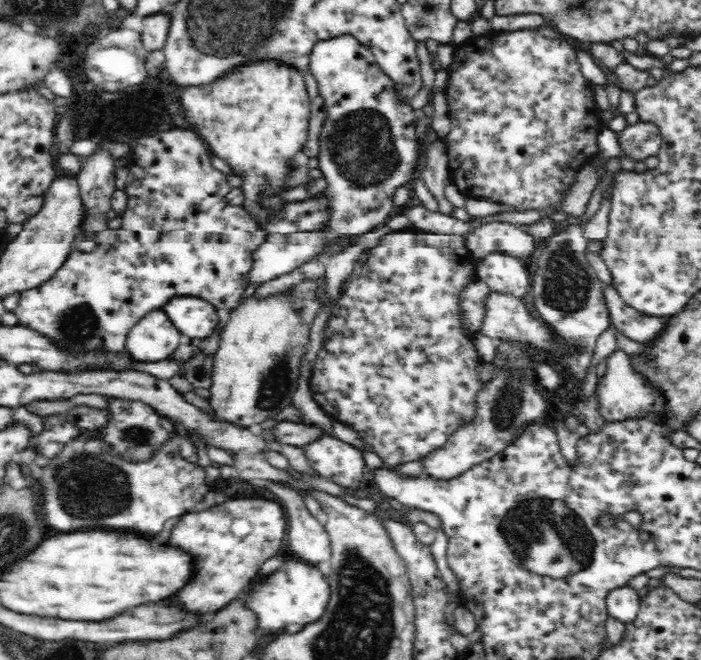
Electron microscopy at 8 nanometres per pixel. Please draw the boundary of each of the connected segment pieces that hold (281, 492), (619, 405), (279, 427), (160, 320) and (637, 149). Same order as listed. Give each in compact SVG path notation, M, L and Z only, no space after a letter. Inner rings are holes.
M262 481L264 486L276 494L288 520L288 542L293 554L308 564L331 560L330 539L323 527L306 507L302 492L290 483Z
M619 347L616 350L618 352L612 354L608 362L603 362L604 366L608 366L608 370L602 370L595 390L598 414L602 416L604 424L653 419L652 414L663 413L666 409L666 398L662 400L662 392L658 392L654 383L647 382L646 376L642 376L640 372L636 372L634 366L630 366L630 358ZM626 364L630 368L624 368Z
M281 421L267 434L267 437L270 439L270 434L273 434L277 442L281 442L282 445L289 444L303 448L306 444L310 444L311 441L318 440L324 433L326 433L326 430L314 423L299 422L296 424Z
M154 309L130 328L125 338L125 350L138 362L158 362L173 355L183 341L183 334L171 322L166 311Z
M639 121L620 132L621 150L625 156L635 161L643 161L648 156L658 155L661 144L661 132L658 125L650 121Z

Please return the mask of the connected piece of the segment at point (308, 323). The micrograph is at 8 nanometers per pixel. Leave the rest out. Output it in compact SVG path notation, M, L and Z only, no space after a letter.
M324 276L315 279L302 279L289 289L266 295L265 297L246 297L240 306L223 318L223 327L219 334L219 347L213 355L212 393L210 404L216 415L224 421L230 421L238 427L249 427L275 418L284 408L292 406L294 392L298 390L300 367L310 344L310 330L316 316L322 310L322 301L316 292L325 286Z

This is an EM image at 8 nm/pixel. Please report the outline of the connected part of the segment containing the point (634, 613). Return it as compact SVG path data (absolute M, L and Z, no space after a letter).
M630 584L612 590L606 600L609 616L622 621L624 624L633 622L637 618L640 605L640 594Z

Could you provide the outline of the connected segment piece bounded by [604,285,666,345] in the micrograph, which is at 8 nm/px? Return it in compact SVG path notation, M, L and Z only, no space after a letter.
M604 285L606 305L610 309L610 322L629 340L643 345L654 344L666 324L664 317L646 316L628 306L614 286Z

